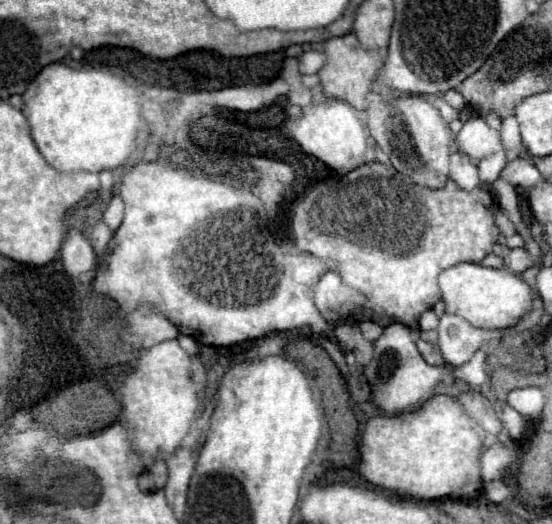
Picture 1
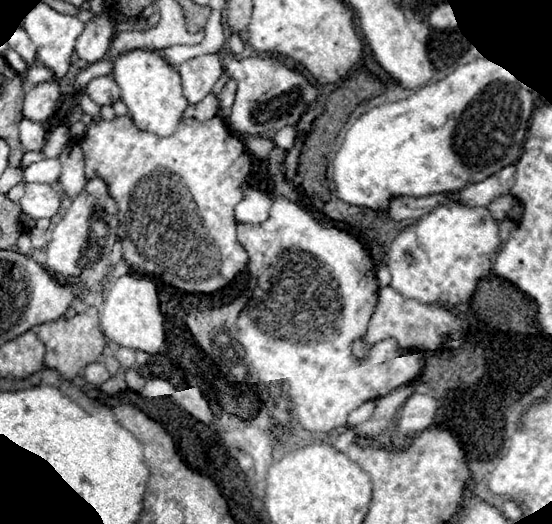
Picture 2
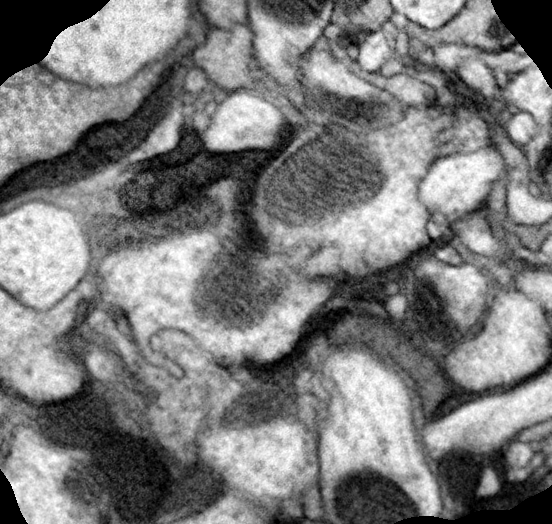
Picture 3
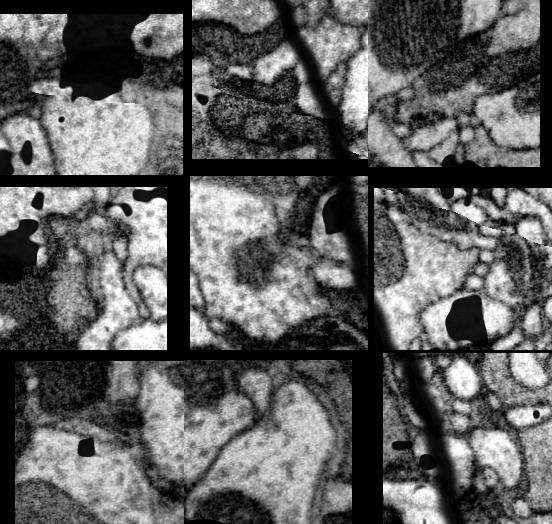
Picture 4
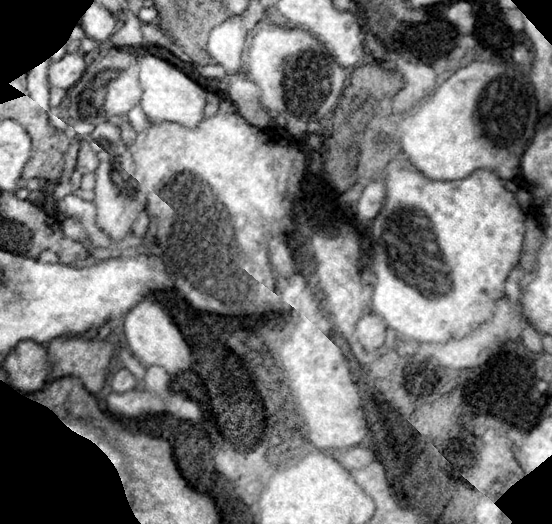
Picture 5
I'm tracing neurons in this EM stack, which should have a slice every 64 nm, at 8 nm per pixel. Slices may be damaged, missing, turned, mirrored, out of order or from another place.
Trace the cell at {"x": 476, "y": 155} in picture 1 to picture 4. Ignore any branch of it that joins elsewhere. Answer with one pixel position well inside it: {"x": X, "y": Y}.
{"x": 426, "y": 136}

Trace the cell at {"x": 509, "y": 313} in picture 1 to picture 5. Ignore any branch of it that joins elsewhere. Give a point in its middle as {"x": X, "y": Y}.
{"x": 169, "y": 93}

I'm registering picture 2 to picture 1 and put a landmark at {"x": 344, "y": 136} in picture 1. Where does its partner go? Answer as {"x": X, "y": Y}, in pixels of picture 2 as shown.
{"x": 126, "y": 299}

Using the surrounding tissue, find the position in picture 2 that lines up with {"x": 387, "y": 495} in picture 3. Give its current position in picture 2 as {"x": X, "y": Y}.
{"x": 476, "y": 115}

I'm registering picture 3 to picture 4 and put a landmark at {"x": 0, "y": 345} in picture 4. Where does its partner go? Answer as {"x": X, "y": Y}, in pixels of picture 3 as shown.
{"x": 81, "y": 476}

